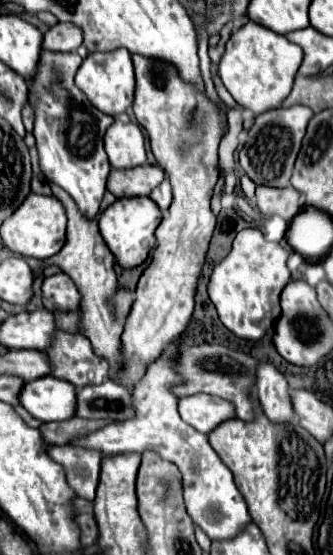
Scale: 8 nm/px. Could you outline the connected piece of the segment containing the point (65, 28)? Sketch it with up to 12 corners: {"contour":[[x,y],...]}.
{"contour":[[57,23],[43,35],[51,51],[75,51],[83,33],[73,23]]}

